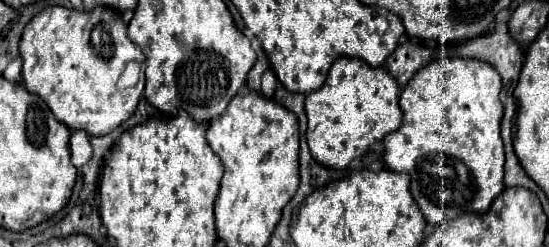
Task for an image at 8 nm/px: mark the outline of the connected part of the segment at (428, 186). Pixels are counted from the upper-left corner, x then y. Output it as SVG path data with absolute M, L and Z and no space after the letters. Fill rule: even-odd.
M447 59L435 61L419 69L399 95L403 123L399 129L387 133L385 163L391 171L407 173L411 177L411 195L431 225L447 223L465 213L487 213L495 197L505 189L503 185L503 141L499 135L503 105L499 101L501 81L495 69L485 61L475 59Z

